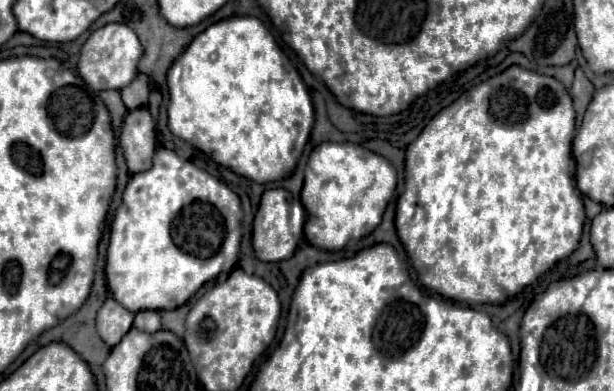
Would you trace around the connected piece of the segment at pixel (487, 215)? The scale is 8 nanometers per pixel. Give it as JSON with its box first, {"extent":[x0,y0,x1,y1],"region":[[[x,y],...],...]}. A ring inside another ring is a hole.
{"extent":[395,66,585,304],"region":[[[511,66],[487,82],[478,84],[433,116],[417,140],[407,146],[405,189],[398,199],[395,218],[398,236],[419,280],[425,283],[424,288],[435,290],[456,302],[505,304],[509,298],[543,276],[551,266],[563,258],[569,258],[577,250],[583,232],[585,210],[573,180],[573,132],[575,110],[565,86],[551,76],[543,76],[521,66]],[[479,182],[489,184],[483,186]],[[467,196],[475,196],[473,202],[467,202]]]}

